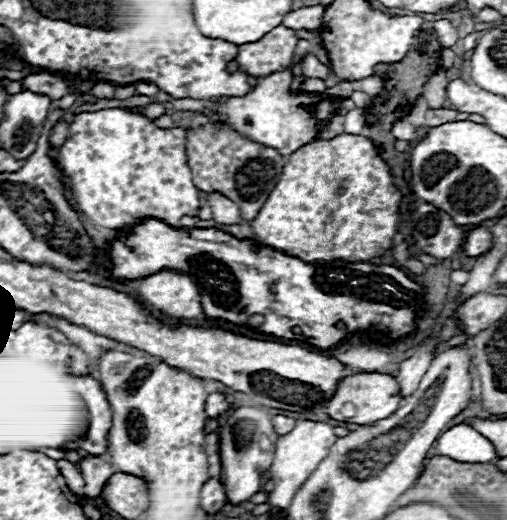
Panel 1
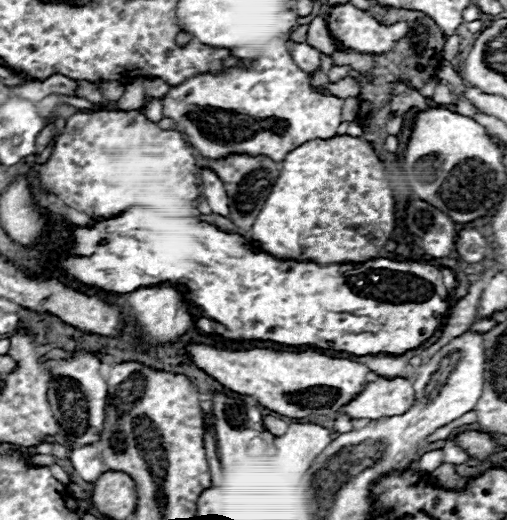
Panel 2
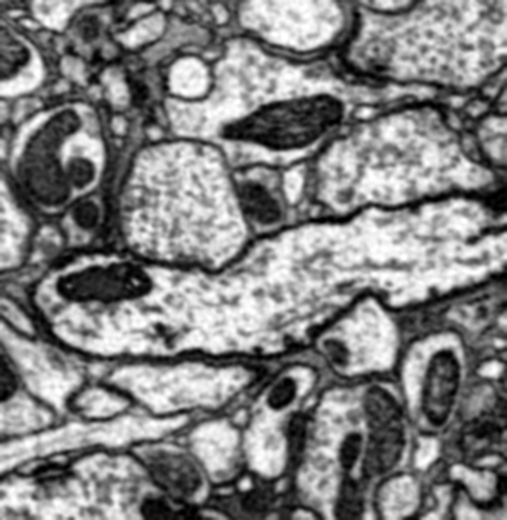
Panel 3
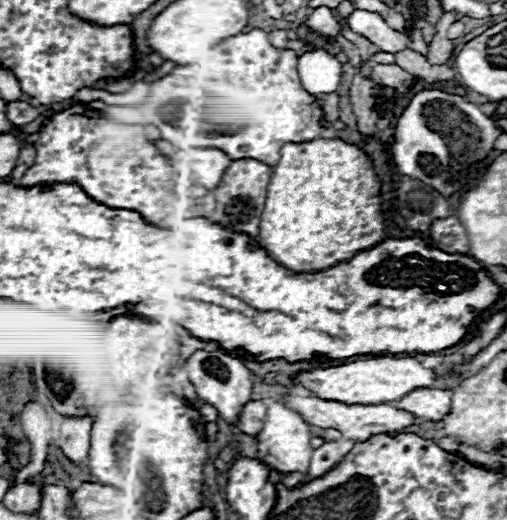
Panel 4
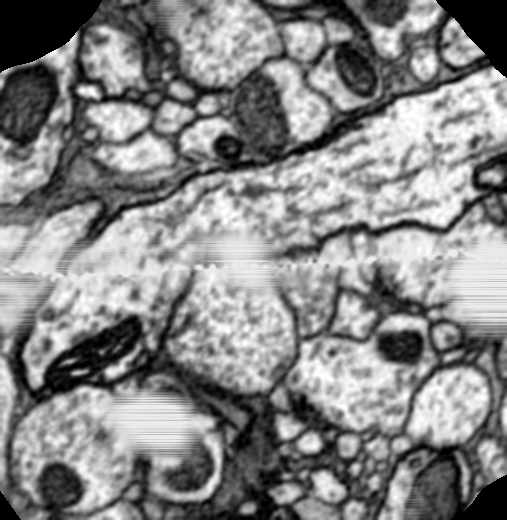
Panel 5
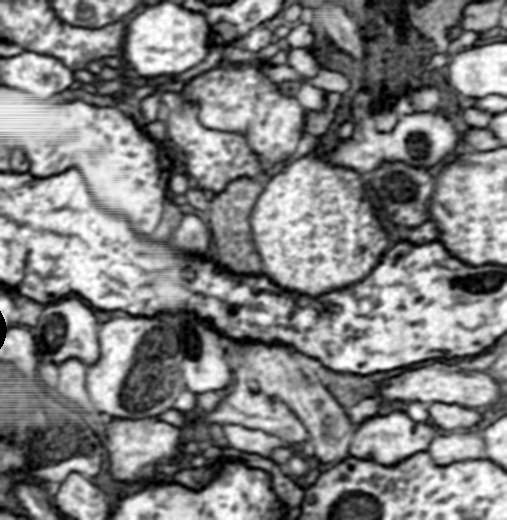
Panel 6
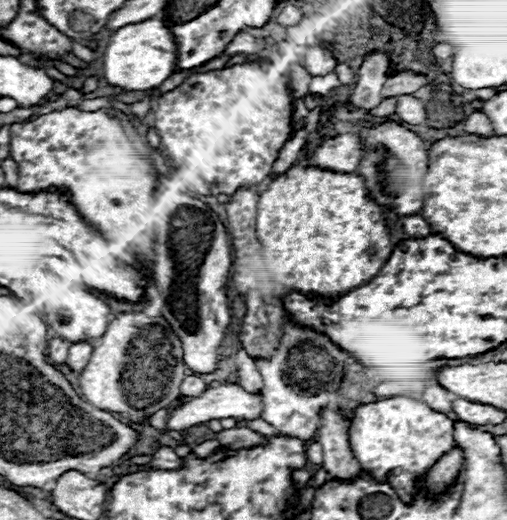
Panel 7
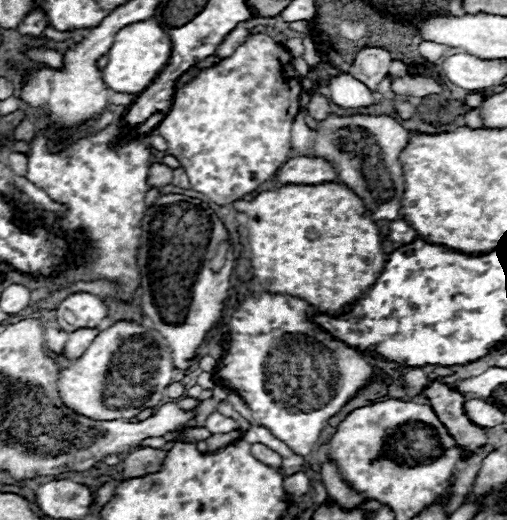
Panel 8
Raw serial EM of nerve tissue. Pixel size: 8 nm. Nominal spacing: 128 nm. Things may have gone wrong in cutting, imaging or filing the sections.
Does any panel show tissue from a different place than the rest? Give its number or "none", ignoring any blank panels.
none

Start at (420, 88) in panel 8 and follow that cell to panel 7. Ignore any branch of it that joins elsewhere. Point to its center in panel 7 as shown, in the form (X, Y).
(405, 83)

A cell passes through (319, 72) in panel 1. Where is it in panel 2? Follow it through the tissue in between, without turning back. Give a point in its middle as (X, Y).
(307, 57)

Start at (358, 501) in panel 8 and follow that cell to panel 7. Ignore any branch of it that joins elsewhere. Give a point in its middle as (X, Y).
(339, 462)

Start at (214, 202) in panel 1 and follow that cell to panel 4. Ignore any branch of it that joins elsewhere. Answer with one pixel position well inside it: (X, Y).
(210, 163)

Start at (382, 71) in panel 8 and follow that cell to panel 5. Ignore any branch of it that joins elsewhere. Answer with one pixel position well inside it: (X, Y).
(184, 464)

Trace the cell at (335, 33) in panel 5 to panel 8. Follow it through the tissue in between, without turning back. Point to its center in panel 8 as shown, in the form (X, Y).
(57, 339)

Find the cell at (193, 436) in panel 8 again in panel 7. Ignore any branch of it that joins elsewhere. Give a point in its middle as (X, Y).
(234, 439)

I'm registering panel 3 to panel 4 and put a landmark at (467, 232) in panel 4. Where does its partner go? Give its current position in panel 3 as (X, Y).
(40, 239)

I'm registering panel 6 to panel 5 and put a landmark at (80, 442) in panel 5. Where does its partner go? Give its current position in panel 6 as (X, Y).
(506, 218)

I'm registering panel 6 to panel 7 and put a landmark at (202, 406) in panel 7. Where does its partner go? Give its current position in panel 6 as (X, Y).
(196, 411)

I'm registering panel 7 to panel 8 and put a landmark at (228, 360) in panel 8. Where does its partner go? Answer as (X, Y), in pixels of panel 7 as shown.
(234, 355)

